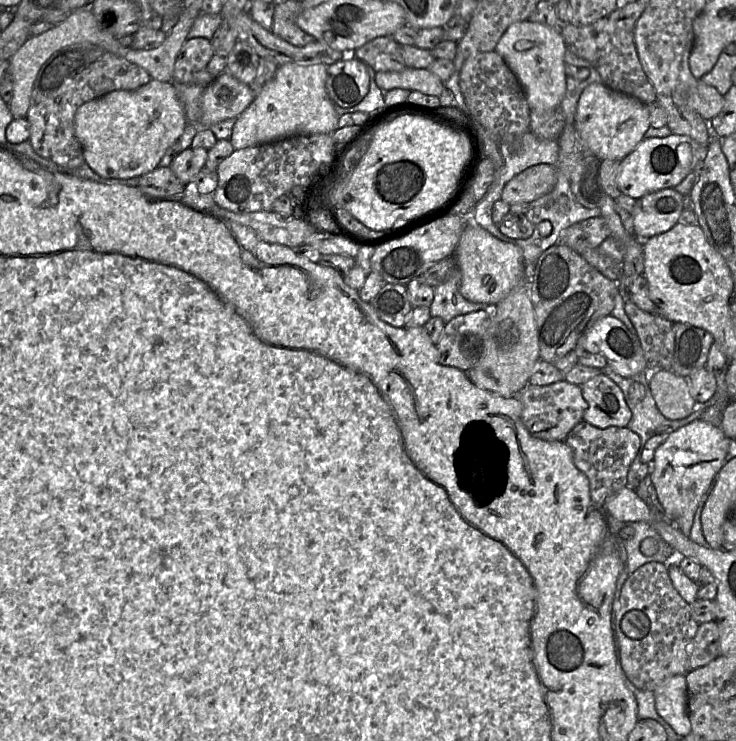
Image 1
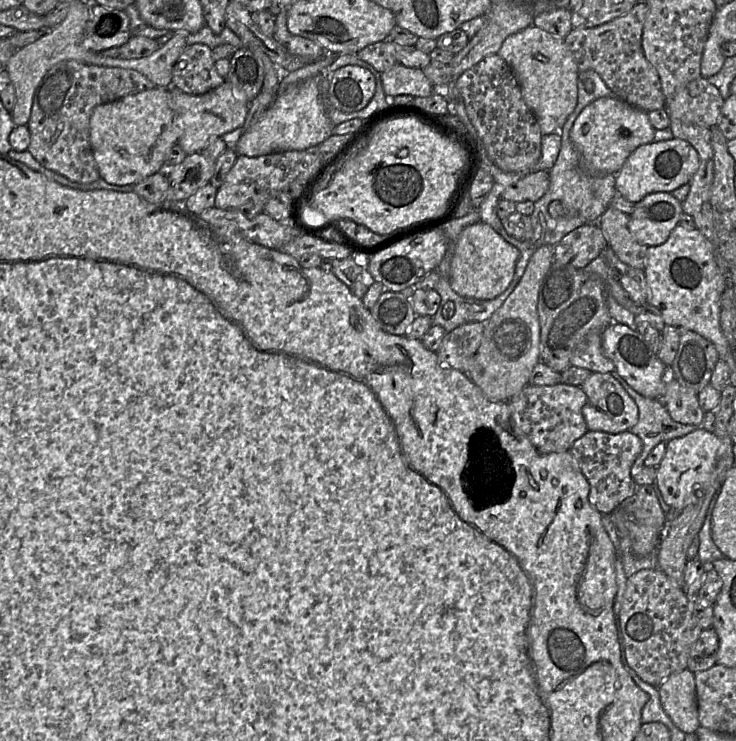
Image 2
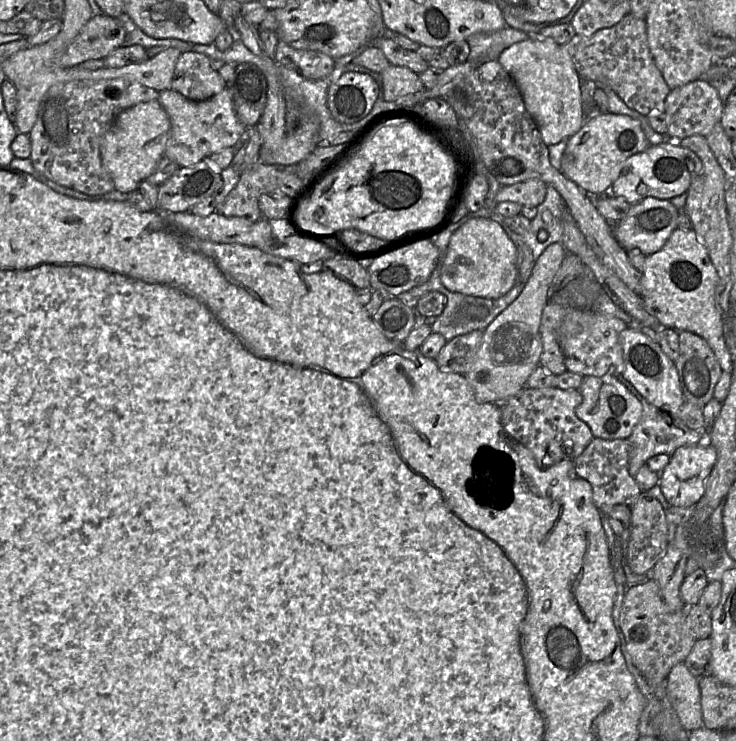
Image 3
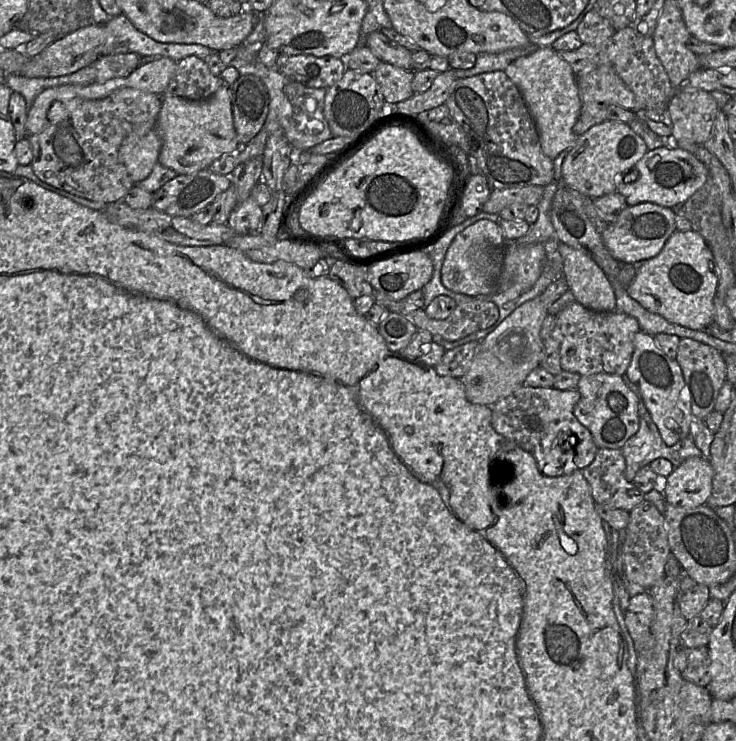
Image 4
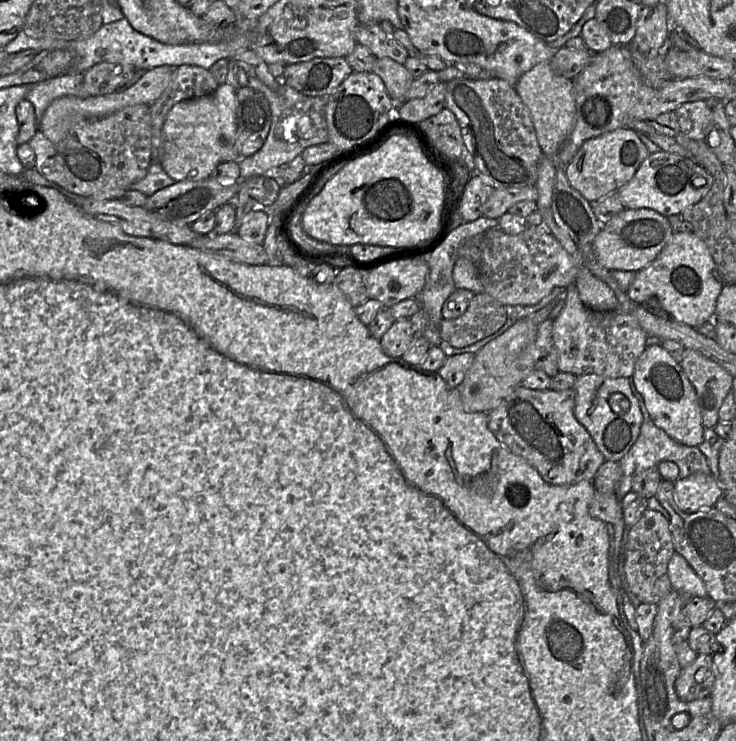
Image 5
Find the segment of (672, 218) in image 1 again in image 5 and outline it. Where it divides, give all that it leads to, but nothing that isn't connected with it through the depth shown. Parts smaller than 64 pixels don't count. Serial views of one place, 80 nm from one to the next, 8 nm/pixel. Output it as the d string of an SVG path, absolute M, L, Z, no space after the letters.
M648 208L624 209L602 225L592 246L597 261L607 270L638 272L656 259L672 234L668 217Z

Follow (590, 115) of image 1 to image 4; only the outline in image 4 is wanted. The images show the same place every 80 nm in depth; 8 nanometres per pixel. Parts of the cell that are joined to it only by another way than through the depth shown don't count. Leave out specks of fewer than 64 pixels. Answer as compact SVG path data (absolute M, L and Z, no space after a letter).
M604 120L578 136L562 162L562 179L569 187L595 199L616 191L617 181L634 169L635 164L646 154L644 140L626 123Z

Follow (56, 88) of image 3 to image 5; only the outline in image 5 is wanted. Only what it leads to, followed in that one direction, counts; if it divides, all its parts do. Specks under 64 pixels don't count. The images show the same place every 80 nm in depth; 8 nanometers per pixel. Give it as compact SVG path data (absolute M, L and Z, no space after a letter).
M150 105L128 106L104 117L78 120L56 144L38 130L29 144L36 156L35 169L57 184L55 187L82 197L121 199L153 162Z

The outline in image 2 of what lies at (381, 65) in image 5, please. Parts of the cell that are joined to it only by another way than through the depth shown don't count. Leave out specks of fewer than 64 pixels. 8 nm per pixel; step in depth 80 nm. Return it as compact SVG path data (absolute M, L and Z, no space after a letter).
M399 63L381 73L381 81L388 97L403 94L428 97L435 92L434 86L422 69L407 67Z

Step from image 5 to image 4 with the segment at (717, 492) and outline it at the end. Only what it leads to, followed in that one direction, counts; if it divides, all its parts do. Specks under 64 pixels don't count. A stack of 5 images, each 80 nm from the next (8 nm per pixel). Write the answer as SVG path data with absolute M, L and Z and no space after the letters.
M691 457L675 467L672 473L666 478L662 478L658 487L662 491L665 501L668 504L684 508L696 508L706 504L712 491L713 468L708 459L705 457Z

